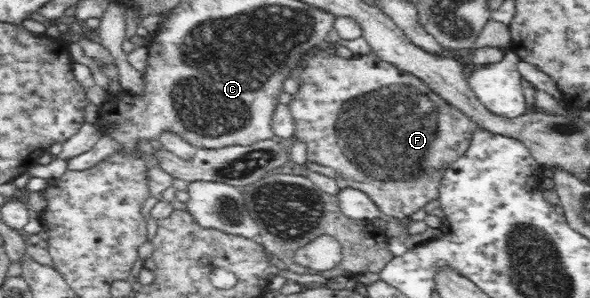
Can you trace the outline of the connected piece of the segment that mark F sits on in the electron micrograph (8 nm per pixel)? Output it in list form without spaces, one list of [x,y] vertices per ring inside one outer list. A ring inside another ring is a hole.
[[[321,50],[313,58],[307,60],[307,66],[301,70],[301,74],[296,79],[299,83],[299,90],[293,95],[293,100],[288,106],[295,125],[297,125],[297,130],[294,131],[295,138],[301,138],[307,144],[307,160],[333,168],[336,174],[342,175],[351,187],[366,192],[371,198],[374,198],[375,204],[388,219],[403,219],[411,216],[419,209],[423,209],[427,202],[438,198],[438,190],[445,170],[450,167],[451,162],[455,162],[457,158],[465,154],[465,150],[468,149],[469,142],[471,142],[473,130],[476,128],[476,125],[468,117],[443,101],[434,90],[430,90],[428,85],[419,78],[409,72],[400,71],[394,64],[380,60],[373,53],[345,59]]]

